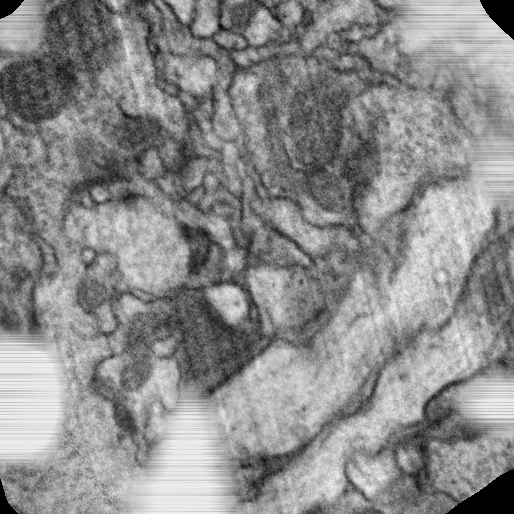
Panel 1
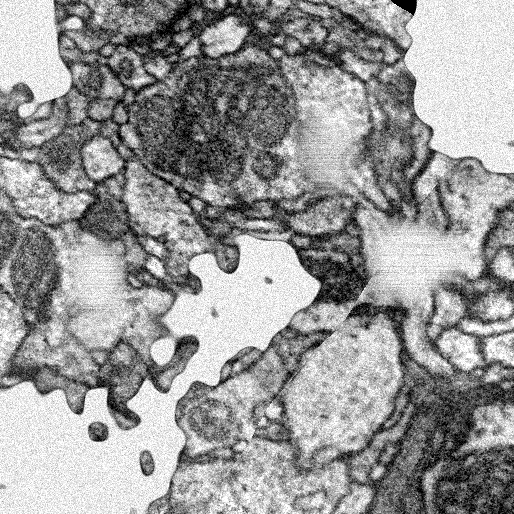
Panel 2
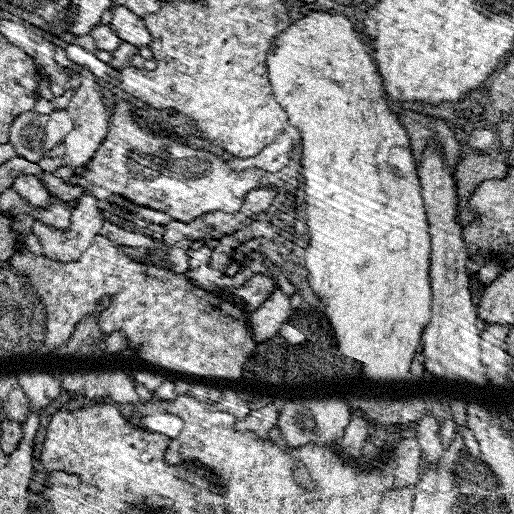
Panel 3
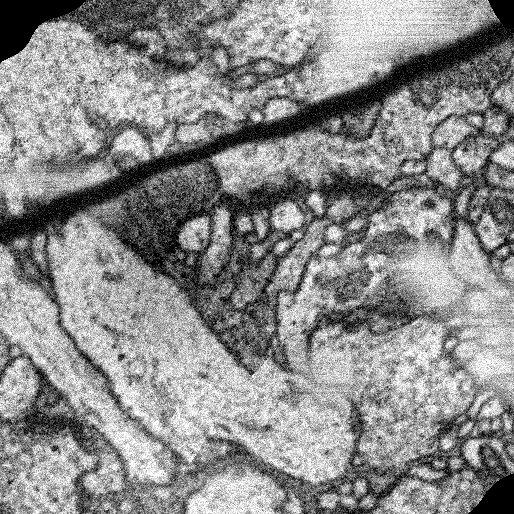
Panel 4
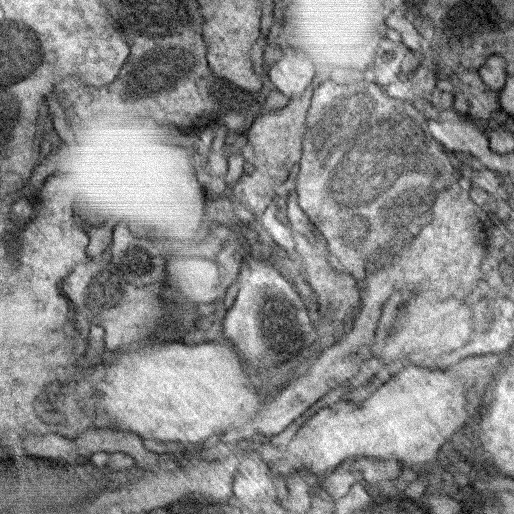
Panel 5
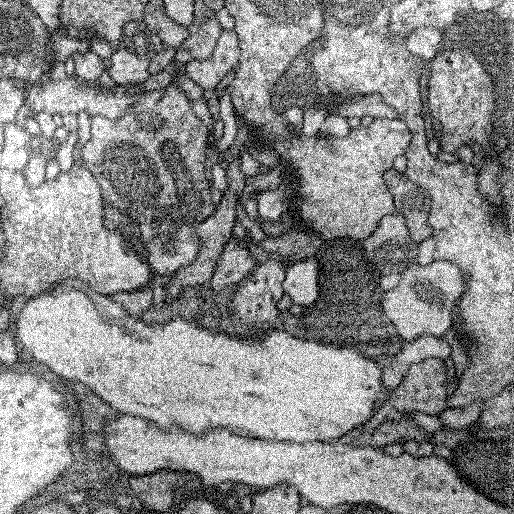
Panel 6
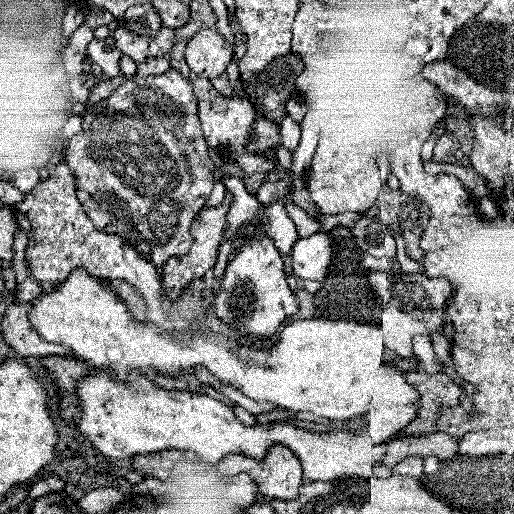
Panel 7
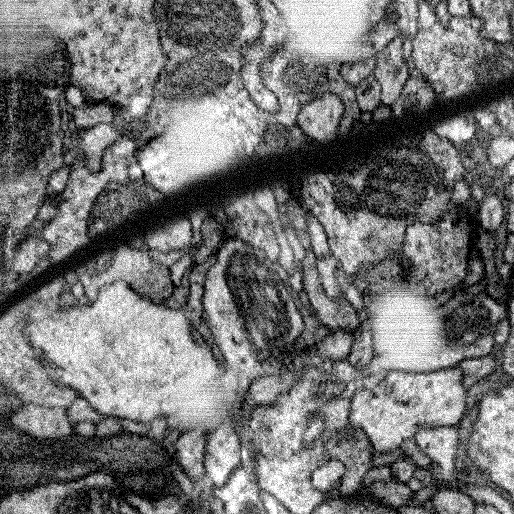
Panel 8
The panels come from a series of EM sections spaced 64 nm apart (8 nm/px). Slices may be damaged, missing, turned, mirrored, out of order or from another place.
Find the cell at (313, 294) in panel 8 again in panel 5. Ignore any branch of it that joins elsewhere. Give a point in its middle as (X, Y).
(339, 292)

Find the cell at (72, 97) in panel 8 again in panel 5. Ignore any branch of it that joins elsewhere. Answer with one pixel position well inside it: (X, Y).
(63, 127)

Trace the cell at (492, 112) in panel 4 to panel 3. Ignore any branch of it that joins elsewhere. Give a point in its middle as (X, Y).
(24, 223)

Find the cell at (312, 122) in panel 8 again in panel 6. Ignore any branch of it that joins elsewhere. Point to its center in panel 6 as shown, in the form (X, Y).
(206, 75)

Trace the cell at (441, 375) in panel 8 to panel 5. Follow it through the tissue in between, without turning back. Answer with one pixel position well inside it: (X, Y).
(411, 418)

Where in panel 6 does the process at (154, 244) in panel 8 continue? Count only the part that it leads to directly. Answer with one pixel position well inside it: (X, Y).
(301, 284)

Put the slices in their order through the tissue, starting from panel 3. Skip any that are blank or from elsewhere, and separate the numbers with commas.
3, 4, 6, 1, 7, 5, 2, 8

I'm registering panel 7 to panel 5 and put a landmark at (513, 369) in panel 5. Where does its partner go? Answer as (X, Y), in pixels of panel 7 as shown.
(13, 372)

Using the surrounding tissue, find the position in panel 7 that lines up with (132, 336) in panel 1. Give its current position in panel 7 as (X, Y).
(402, 274)

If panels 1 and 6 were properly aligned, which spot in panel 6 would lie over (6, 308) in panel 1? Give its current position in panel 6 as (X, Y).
(494, 163)

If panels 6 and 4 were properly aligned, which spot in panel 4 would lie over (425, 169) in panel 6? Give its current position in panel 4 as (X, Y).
(237, 101)

